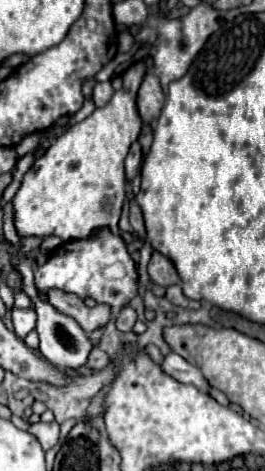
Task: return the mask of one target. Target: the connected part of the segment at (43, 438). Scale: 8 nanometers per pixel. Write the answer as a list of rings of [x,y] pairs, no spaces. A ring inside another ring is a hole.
[[[39,421],[39,423],[29,425],[29,433],[39,439],[41,447],[45,451],[49,451],[57,443],[57,439],[59,439],[59,423],[57,421],[53,421],[53,423],[41,423]]]

